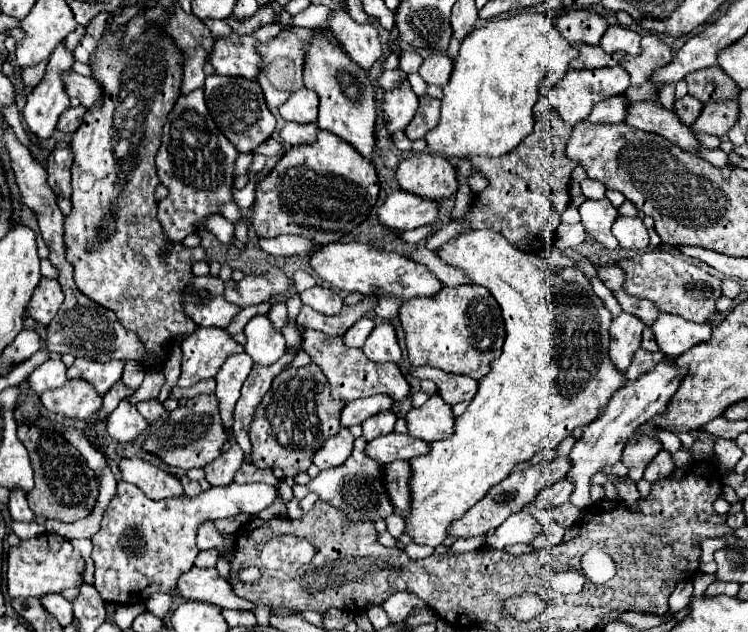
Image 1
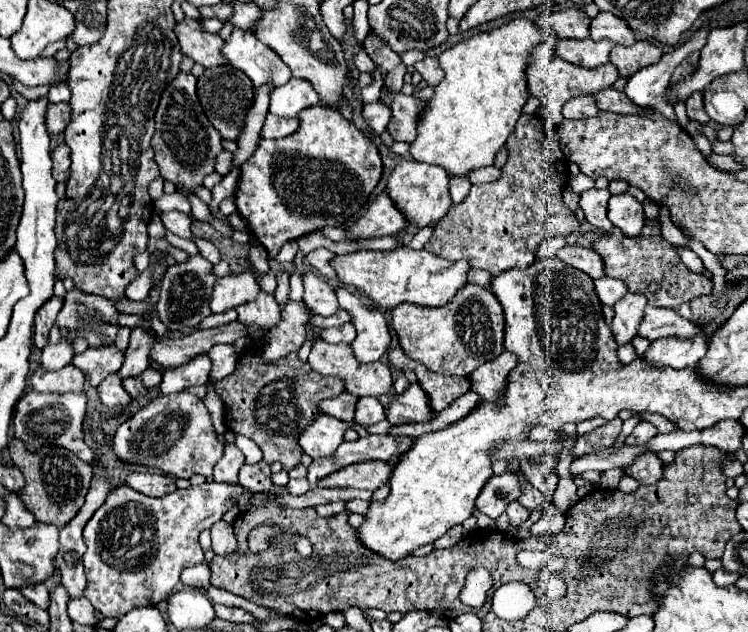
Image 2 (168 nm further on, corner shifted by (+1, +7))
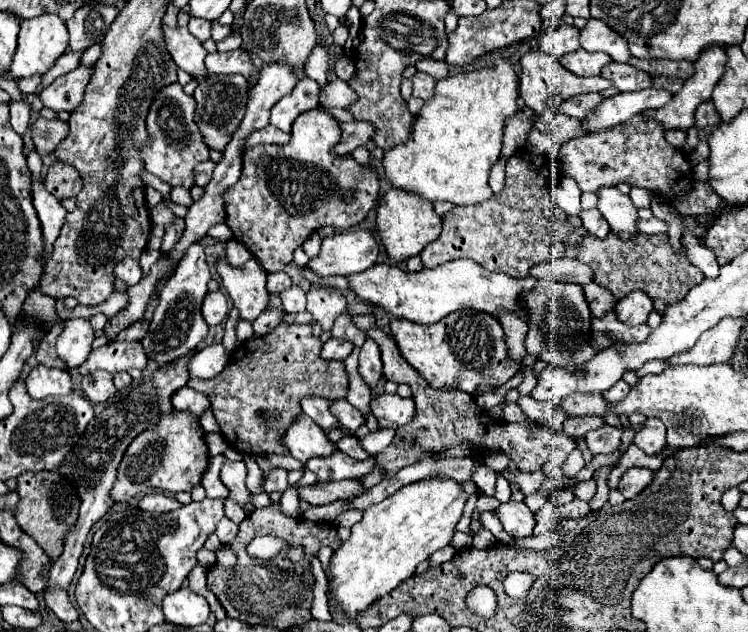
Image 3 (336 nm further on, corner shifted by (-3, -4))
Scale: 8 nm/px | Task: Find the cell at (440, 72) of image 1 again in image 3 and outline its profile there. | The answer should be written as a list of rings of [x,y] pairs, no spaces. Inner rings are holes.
[[[416,73],[412,77],[412,83],[414,83],[414,95],[428,101],[432,99],[434,95],[434,87],[436,87],[436,79],[430,77],[428,73]]]

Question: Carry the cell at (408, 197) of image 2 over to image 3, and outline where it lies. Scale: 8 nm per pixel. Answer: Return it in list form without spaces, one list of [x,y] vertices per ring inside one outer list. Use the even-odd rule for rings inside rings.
[[[392,187],[378,201],[376,229],[390,259],[394,263],[400,263],[408,257],[418,255],[428,243],[438,239],[442,231],[442,217],[434,211],[434,205],[428,203],[428,199],[416,199],[416,195],[408,195],[408,191],[396,191],[396,187]]]

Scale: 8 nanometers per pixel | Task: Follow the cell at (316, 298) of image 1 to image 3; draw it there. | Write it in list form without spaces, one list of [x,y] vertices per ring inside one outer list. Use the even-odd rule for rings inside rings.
[[[312,287],[306,297],[308,297],[308,311],[320,323],[322,331],[330,331],[336,317],[340,317],[346,311],[346,297],[336,289]]]

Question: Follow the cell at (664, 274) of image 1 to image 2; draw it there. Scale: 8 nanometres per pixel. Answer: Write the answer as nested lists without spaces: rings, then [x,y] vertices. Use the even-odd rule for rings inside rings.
[[[644,220],[644,228],[636,238],[624,236],[618,228],[612,228],[600,240],[592,242],[592,250],[604,260],[604,272],[610,278],[618,278],[628,286],[628,292],[644,292],[650,306],[658,308],[678,308],[682,302],[712,292],[712,280],[696,274],[684,266],[678,250],[662,238],[660,224]]]

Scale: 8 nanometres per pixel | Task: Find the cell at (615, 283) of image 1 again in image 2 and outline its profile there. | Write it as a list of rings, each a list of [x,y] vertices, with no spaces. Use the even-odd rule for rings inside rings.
[[[566,244],[562,250],[558,250],[556,258],[562,260],[564,264],[576,268],[576,270],[586,272],[594,280],[604,276],[604,262],[600,260],[600,256],[596,252],[592,252],[592,248],[582,248],[582,246]]]

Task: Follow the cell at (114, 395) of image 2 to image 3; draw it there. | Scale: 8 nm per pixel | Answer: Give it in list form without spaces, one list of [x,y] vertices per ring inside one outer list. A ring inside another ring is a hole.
[[[96,371],[92,375],[86,375],[82,381],[82,389],[92,403],[110,403],[112,399],[116,399],[118,393],[112,375],[108,375],[106,371]]]

